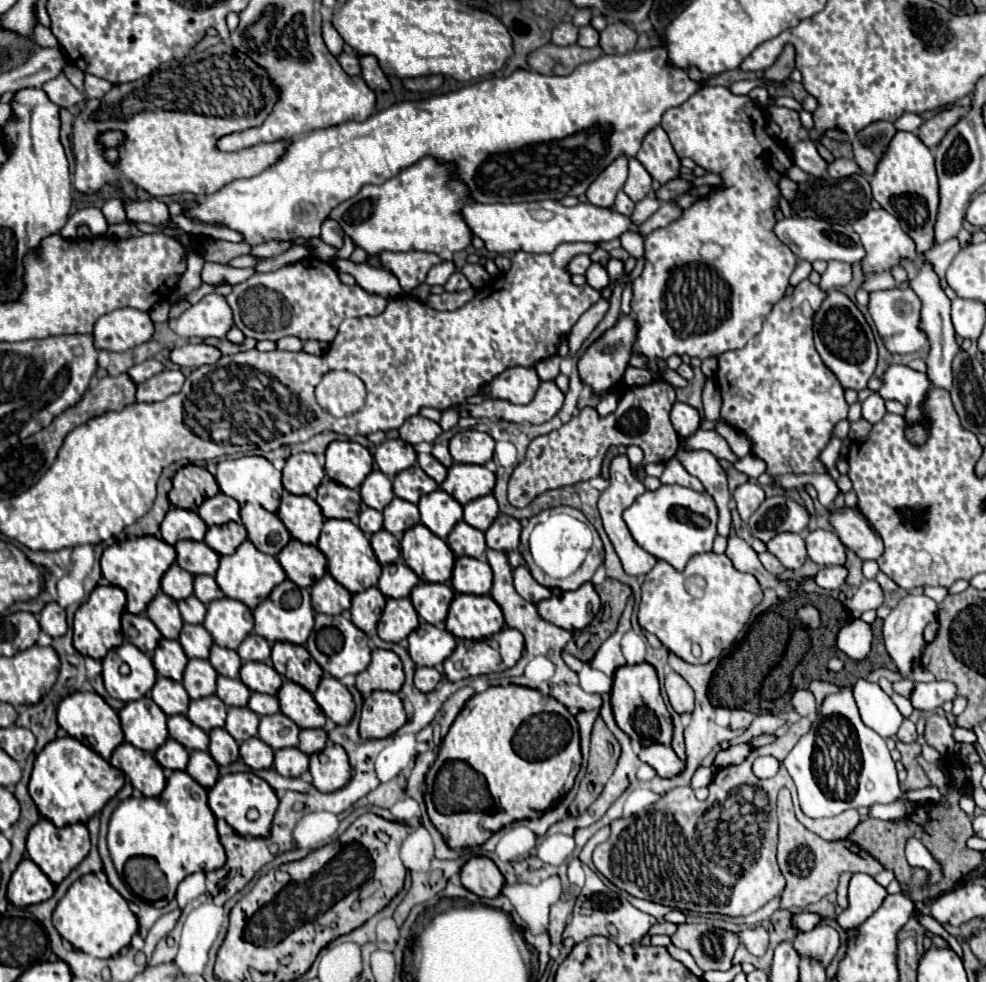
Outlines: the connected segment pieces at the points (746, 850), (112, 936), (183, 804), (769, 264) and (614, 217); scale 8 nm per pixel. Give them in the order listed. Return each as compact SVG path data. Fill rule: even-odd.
M800 719L774 743L754 749L744 763L716 771L716 777L710 783L710 795L704 801L696 801L692 787L676 787L658 803L650 805L642 815L612 821L608 841L594 849L596 869L618 889L624 889L638 899L680 911L744 917L760 909L784 889L784 877L776 860L776 802L782 787L792 791L798 821L826 841L846 839L860 823L856 809L828 819L806 817L798 807L796 787L784 765L780 765L772 779L758 779L752 773L752 763L760 755L774 755L782 763L796 741L808 733L808 727L810 721ZM744 785L756 787L756 791L744 797ZM756 795L762 795L762 801L758 801ZM704 871L708 871L708 875L700 875Z
M88 873L76 879L60 899L54 911L54 927L72 943L74 949L98 959L106 959L130 945L132 935L138 931L138 919L130 911L128 901L108 881L100 881L94 873Z
M172 771L160 797L128 797L112 813L108 825L108 849L118 873L124 863L136 855L154 857L168 879L168 901L178 883L194 871L214 871L224 865L226 853L218 839L216 819L206 801L206 789L186 771Z
M702 87L698 89L686 103L678 105L678 107L672 107L664 113L662 117L662 127L664 131L668 133L670 137L670 143L674 147L674 151L678 153L678 157L690 157L696 165L702 165L704 169L708 171L714 171L718 175L722 175L724 179L724 193L710 193L706 201L698 201L696 205L684 209L684 219L678 219L676 223L672 223L672 227L664 227L664 229L656 229L652 231L648 237L646 237L646 253L644 253L644 271L638 279L634 279L632 283L632 317L636 319L636 345L640 349L642 355L646 355L648 359L668 359L670 355L690 355L690 357L700 357L700 359L706 359L706 357L718 357L720 353L728 351L728 349L740 349L744 347L744 343L756 335L760 329L762 329L762 323L764 319L768 317L768 313L772 311L772 307L784 297L784 291L788 287L788 279L796 267L796 255L792 255L792 251L780 243L780 239L776 239L776 235L772 235L772 223L776 221L774 219L774 207L778 205L778 197L780 197L780 191L778 191L778 179L788 171L788 167L792 165L790 161L790 155L786 153L786 149L782 147L782 143L778 143L776 139L768 137L764 127L766 127L766 113L754 105L748 97L738 97L734 93L730 93L728 87ZM704 243L716 243L722 247L722 255L714 261L704 261L700 257L700 247Z
M540 201L540 203L466 203L460 209L466 225L472 235L484 241L484 247L490 253L506 253L506 251L528 251L528 253L548 253L554 251L560 243L568 241L584 241L584 243L604 243L620 237L626 231L638 233L638 223L632 217L620 215L614 209L592 207L590 203L578 203L576 207L564 207L558 201Z

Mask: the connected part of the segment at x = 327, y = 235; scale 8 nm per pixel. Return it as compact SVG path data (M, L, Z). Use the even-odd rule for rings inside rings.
M326 219L322 223L322 233L320 233L322 241L332 245L334 249L340 249L344 245L344 233L340 231L340 227L336 227L336 223L332 223L330 219Z

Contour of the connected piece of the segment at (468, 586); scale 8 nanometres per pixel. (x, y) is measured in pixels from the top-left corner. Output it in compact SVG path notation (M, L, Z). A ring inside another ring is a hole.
M458 557L450 583L456 593L488 595L492 589L492 569L486 559Z

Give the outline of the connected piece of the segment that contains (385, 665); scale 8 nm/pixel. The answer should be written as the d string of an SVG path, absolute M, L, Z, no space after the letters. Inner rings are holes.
M374 649L370 665L356 675L356 689L368 697L372 691L400 691L404 683L402 661L394 651Z

